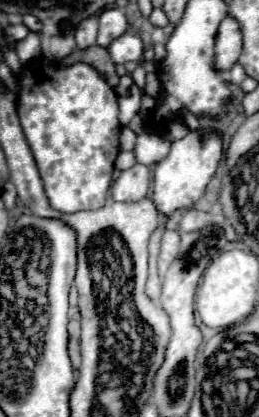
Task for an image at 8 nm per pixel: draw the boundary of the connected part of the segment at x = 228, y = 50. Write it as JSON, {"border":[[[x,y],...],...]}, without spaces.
{"border":[[[227,16],[215,36],[215,68],[217,70],[229,70],[241,54],[243,48],[243,36],[241,28],[235,18]]]}

